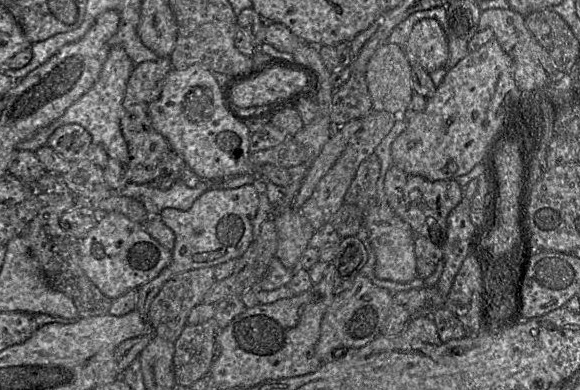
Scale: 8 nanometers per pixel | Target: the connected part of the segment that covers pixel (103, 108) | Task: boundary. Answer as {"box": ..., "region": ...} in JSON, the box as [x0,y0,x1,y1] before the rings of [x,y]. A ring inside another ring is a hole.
{"box":[17,46,133,163],"region":[[[111,46],[100,75],[92,87],[78,100],[67,107],[57,119],[37,131],[31,137],[21,141],[17,145],[17,150],[31,150],[35,152],[38,148],[47,143],[48,137],[56,128],[64,124],[76,123],[84,127],[90,133],[92,143],[102,146],[109,158],[128,163],[129,154],[127,143],[121,131],[120,118],[126,86],[133,66],[133,62],[121,46]]]}

